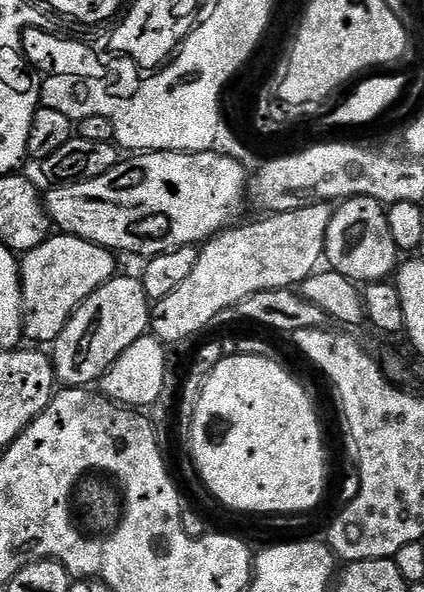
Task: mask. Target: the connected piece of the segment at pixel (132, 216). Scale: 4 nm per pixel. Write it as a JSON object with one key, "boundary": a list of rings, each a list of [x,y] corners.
{"boundary":[[[142,151],[137,155],[130,155],[127,159],[119,160],[118,164],[112,167],[112,171],[108,171],[104,175],[100,175],[96,179],[88,179],[81,181],[75,185],[59,185],[55,184],[54,189],[45,190],[44,200],[46,203],[46,211],[50,214],[51,222],[61,232],[70,233],[74,237],[80,239],[88,239],[92,243],[102,245],[105,249],[122,253],[139,253],[142,259],[149,259],[167,253],[173,249],[179,249],[185,245],[197,246],[199,243],[205,243],[210,238],[215,237],[217,233],[221,233],[224,229],[229,229],[239,220],[238,216],[242,213],[242,208],[248,205],[248,173],[246,177],[246,169],[234,157],[229,157],[226,151],[211,151],[209,153],[164,153],[161,151]]]}

